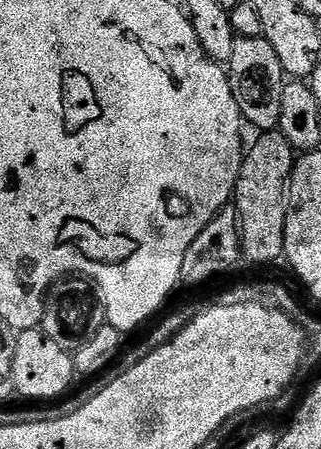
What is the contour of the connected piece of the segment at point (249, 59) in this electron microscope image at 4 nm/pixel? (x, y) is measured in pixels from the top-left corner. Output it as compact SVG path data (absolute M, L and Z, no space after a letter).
M235 37L232 44L232 56L228 63L228 73L230 76L230 87L232 96L236 96L236 104L242 113L242 121L247 127L255 126L258 132L277 131L280 120L280 92L284 85L284 75L282 65L276 57L276 51L272 49L272 44L268 44L266 38L239 38Z

